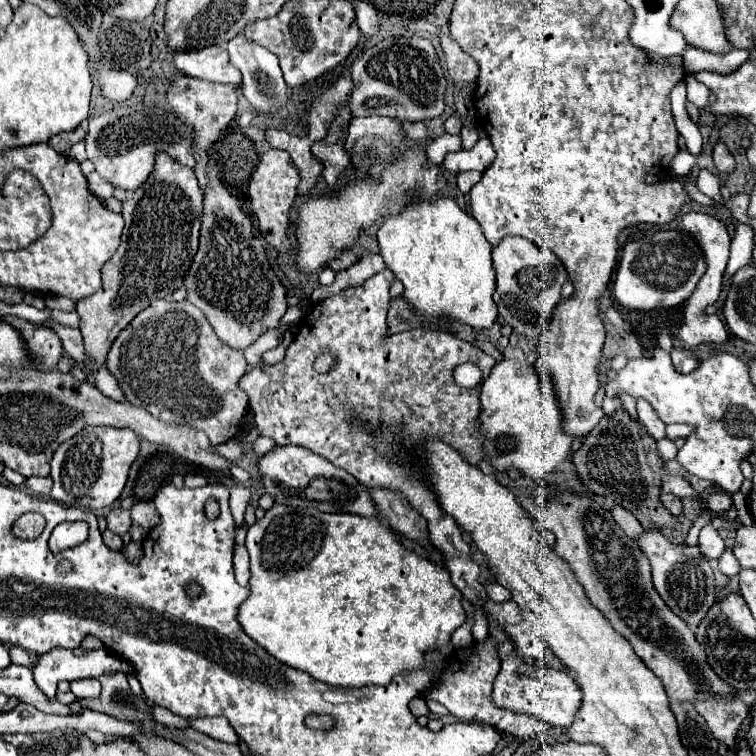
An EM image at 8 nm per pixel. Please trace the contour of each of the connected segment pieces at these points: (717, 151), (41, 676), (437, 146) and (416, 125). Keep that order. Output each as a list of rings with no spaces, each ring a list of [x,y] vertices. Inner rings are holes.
[[[718,142],[718,144],[714,146],[714,164],[716,164],[716,168],[718,168],[720,172],[724,172],[724,174],[732,174],[734,168],[736,168],[732,154],[728,152],[728,148],[726,148],[722,142]]]
[[[54,648],[50,650],[48,654],[44,656],[38,656],[38,664],[32,668],[34,672],[34,680],[38,684],[38,688],[48,696],[48,698],[54,698],[56,694],[56,684],[60,680],[82,680],[82,678],[100,678],[102,674],[116,674],[116,672],[122,672],[122,674],[130,674],[132,672],[132,666],[130,662],[108,650],[108,648],[98,648],[98,650],[82,650],[82,648],[74,648],[74,650],[66,650],[66,648]]]
[[[442,134],[440,138],[432,140],[432,144],[428,146],[428,162],[430,164],[441,165],[444,156],[448,152],[461,149],[461,138],[459,135]]]
[[[404,122],[402,128],[404,128],[406,136],[410,140],[414,140],[414,142],[422,142],[422,140],[426,140],[430,136],[430,132],[426,130],[426,126],[422,122]]]

